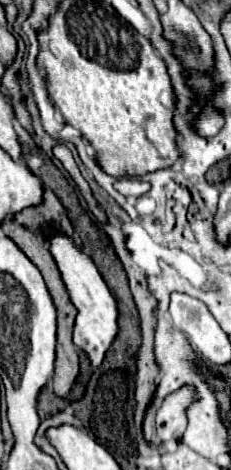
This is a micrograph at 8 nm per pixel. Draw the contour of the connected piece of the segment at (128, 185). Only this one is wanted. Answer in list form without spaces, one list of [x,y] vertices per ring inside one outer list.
[[[131,178],[131,180],[117,180],[115,190],[121,192],[127,198],[139,198],[149,192],[149,182],[143,182],[141,178]]]

